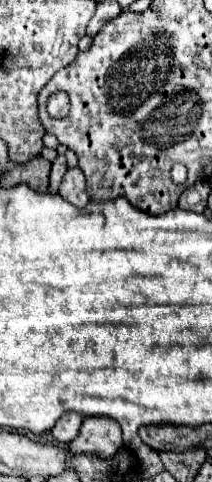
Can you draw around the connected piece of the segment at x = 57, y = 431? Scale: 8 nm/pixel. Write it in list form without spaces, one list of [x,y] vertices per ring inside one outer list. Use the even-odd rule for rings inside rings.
[[[65,413],[65,415],[59,417],[59,421],[51,429],[51,433],[59,443],[71,443],[79,433],[81,423],[83,423],[81,413]]]

